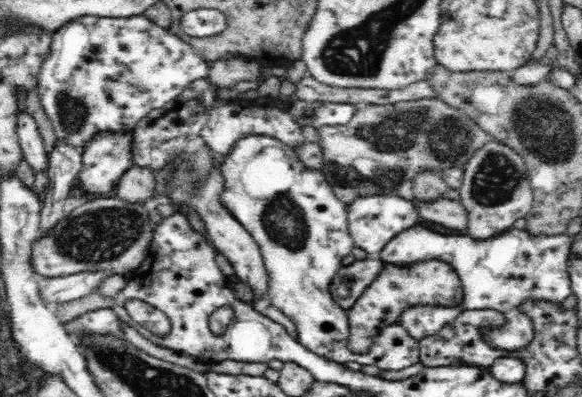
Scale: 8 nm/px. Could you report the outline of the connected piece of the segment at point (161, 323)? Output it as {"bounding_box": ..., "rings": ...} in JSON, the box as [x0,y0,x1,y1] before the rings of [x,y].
{"bounding_box":[125,300,171,336],"rings":[[[131,300],[125,303],[125,309],[134,322],[140,323],[154,335],[168,336],[171,331],[169,317],[159,309],[141,300]]]}

